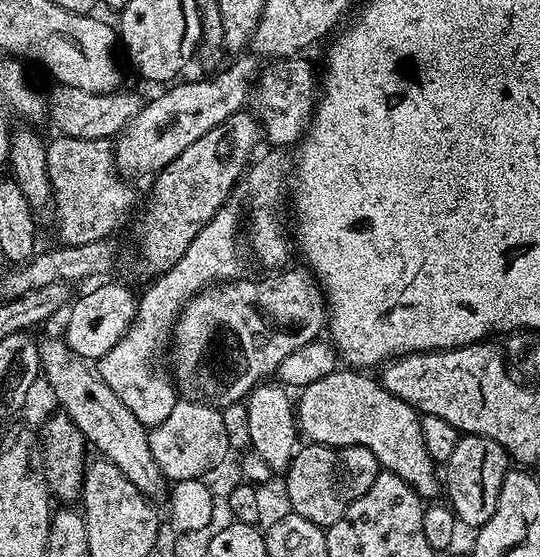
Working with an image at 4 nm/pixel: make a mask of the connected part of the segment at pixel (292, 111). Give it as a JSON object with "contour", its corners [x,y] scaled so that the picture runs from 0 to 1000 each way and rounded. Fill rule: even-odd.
{"contour":[[[513,102],[485,118],[476,136],[476,147],[465,158],[465,199],[476,208],[478,221],[483,223],[489,248],[506,255],[500,259],[528,268],[533,266],[533,257],[548,259],[563,244],[576,219],[583,190],[583,165],[589,156],[591,149],[583,135],[580,142],[580,120],[565,108],[565,102]]]}

